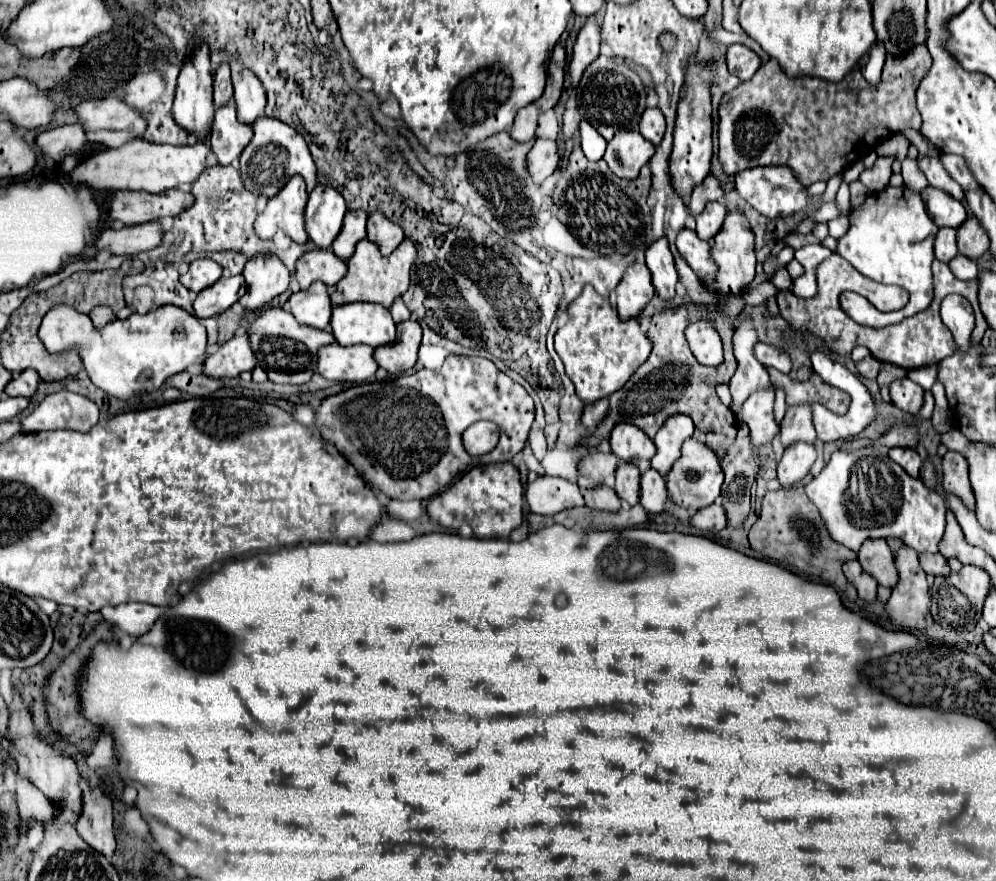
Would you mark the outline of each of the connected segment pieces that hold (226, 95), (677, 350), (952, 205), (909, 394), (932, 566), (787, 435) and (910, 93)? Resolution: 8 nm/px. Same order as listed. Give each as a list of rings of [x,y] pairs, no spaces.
[[[220,63],[214,73],[214,105],[226,105],[232,99],[232,79],[230,79],[230,63]]]
[[[764,281],[756,287],[750,287],[750,285],[744,287],[742,295],[738,295],[736,299],[724,295],[724,299],[720,301],[720,307],[708,308],[708,314],[713,315],[713,320],[709,321],[714,323],[714,327],[718,327],[718,333],[722,337],[724,363],[718,367],[700,365],[698,359],[690,351],[690,345],[684,337],[684,329],[690,323],[688,311],[686,311],[686,309],[692,309],[690,303],[668,307],[664,311],[654,313],[654,317],[650,321],[650,329],[648,329],[648,339],[654,345],[652,353],[650,353],[648,361],[636,371],[636,375],[632,375],[632,379],[620,391],[616,391],[608,397],[612,413],[608,413],[608,417],[598,425],[598,429],[594,433],[608,435],[616,423],[630,421],[632,425],[640,427],[648,437],[654,437],[666,417],[670,417],[672,413],[686,413],[694,419],[694,425],[700,431],[704,431],[704,433],[706,431],[720,431],[728,437],[734,437],[736,435],[736,417],[726,405],[720,403],[714,387],[718,383],[728,383],[737,369],[737,360],[732,344],[736,315],[742,311],[742,307],[746,303],[754,303],[754,307],[756,307],[756,305],[768,301],[770,297],[776,297],[776,291],[778,289],[770,281]]]
[[[926,187],[922,191],[922,199],[924,199],[924,205],[928,209],[928,215],[934,219],[934,223],[938,227],[954,227],[954,229],[958,229],[968,217],[964,205],[960,201],[952,199],[952,195],[948,195],[942,189]]]
[[[908,377],[904,379],[896,379],[890,383],[890,397],[892,397],[892,403],[902,409],[904,413],[910,413],[910,415],[916,415],[922,407],[922,395],[924,395],[924,389],[910,381]]]
[[[920,553],[920,565],[926,573],[932,573],[932,575],[948,575],[950,573],[948,561],[940,553]]]
[[[810,403],[790,405],[786,409],[786,415],[780,423],[780,439],[782,439],[784,447],[798,443],[798,441],[806,441],[806,443],[816,441],[816,429],[814,429],[814,421],[812,421]]]
[[[916,47],[916,51],[910,51],[904,59],[892,59],[892,55],[888,55],[882,81],[872,87],[864,81],[860,67],[850,71],[842,81],[832,83],[820,77],[788,77],[776,59],[768,59],[750,81],[726,93],[720,101],[720,163],[730,175],[758,165],[788,165],[804,185],[828,181],[834,173],[874,151],[882,139],[908,127],[920,129],[922,119],[916,107],[916,89],[930,65],[932,59],[926,47]]]

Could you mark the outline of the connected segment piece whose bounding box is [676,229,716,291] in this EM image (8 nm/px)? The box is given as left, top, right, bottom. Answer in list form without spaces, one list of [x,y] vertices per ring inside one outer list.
[[[684,229],[676,239],[676,247],[680,255],[686,259],[686,263],[700,277],[700,281],[708,287],[708,291],[712,291],[712,283],[716,277],[716,261],[710,253],[712,245],[708,241],[698,239],[692,229]]]

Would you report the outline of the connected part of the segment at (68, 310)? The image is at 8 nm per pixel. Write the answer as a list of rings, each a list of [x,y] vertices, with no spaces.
[[[56,305],[44,315],[38,337],[48,353],[78,351],[92,383],[118,399],[156,391],[168,377],[184,371],[192,363],[200,363],[206,355],[204,325],[174,305],[158,307],[146,315],[132,313],[128,319],[116,319],[102,329],[96,329],[90,317],[78,313],[74,307]]]

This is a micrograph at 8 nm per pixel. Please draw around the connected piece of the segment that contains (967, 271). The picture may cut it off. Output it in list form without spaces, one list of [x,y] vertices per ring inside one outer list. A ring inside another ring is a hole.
[[[956,255],[956,257],[948,263],[948,267],[950,267],[950,271],[952,271],[958,279],[962,279],[962,281],[972,281],[972,279],[978,277],[978,265],[976,265],[976,261],[972,261],[972,259],[964,257],[964,255]]]

